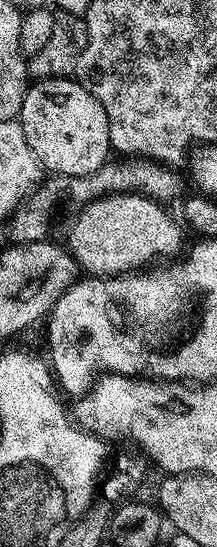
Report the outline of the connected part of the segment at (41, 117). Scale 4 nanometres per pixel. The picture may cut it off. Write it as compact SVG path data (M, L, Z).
M75 79L42 80L33 83L24 95L18 119L30 150L35 154L41 169L48 171L49 168L49 173L58 176L89 175L110 160L110 130L106 110Z

